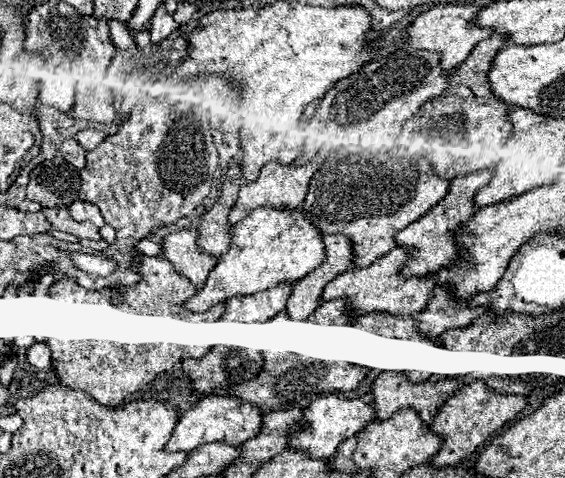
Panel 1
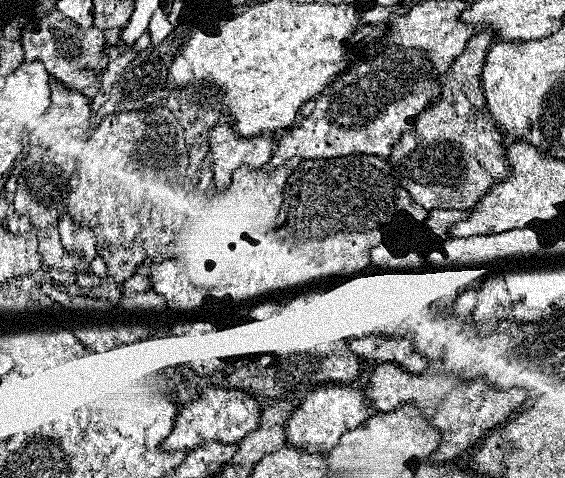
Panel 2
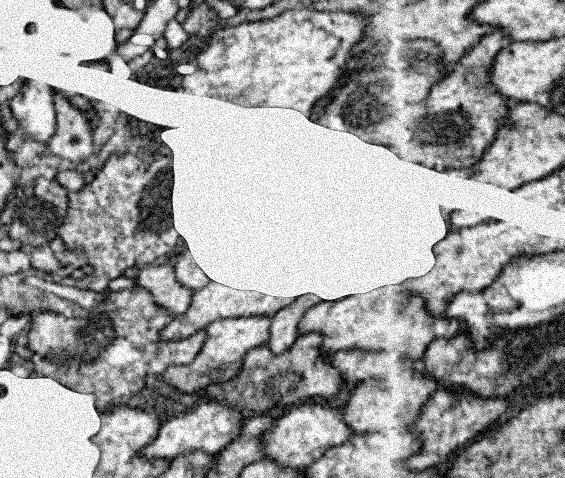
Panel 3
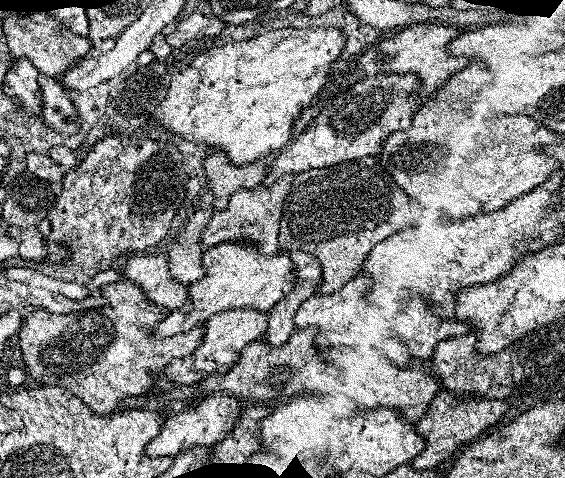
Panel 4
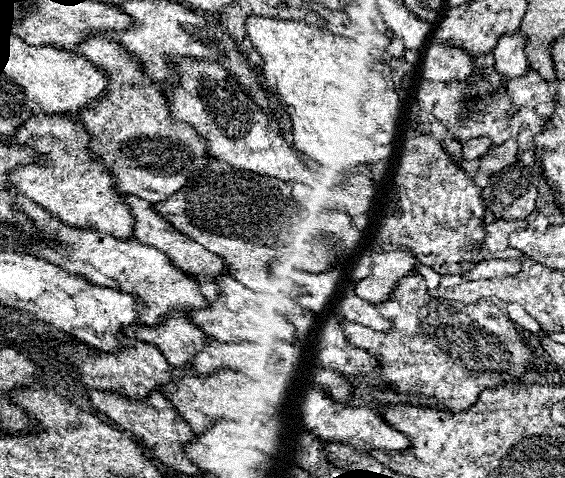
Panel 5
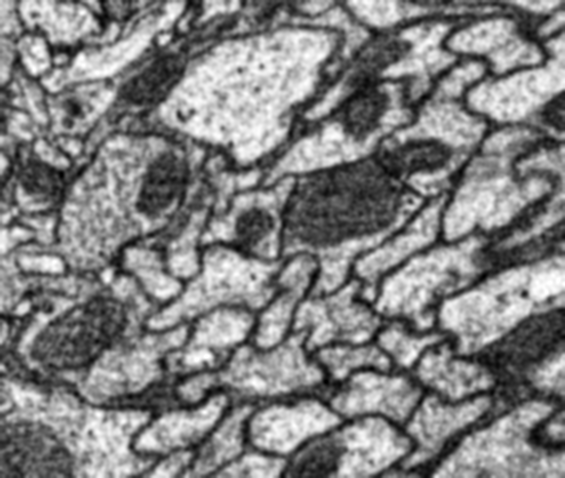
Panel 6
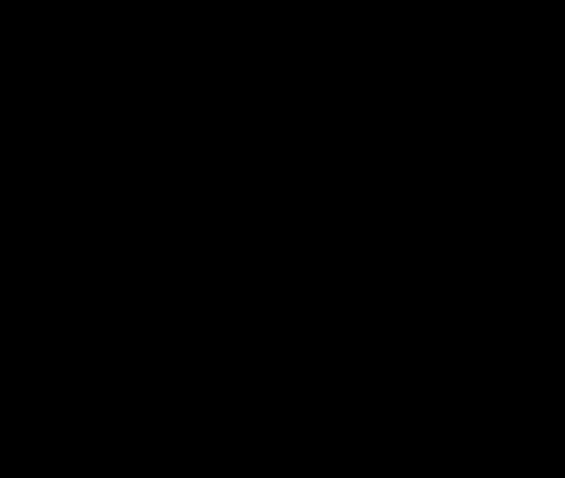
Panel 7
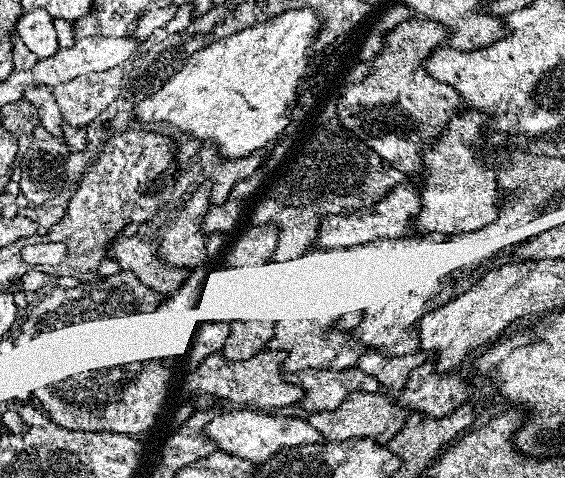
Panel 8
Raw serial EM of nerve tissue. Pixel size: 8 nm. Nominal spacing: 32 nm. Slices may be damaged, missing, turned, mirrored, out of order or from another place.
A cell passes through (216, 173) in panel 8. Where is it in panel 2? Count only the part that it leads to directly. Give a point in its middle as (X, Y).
(228, 150)

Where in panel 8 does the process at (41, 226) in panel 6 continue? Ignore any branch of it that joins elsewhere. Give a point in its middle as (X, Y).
(47, 216)

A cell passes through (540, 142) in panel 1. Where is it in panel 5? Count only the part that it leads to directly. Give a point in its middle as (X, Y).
(64, 180)

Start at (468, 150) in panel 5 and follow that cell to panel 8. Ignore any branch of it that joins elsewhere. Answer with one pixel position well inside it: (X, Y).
(76, 138)

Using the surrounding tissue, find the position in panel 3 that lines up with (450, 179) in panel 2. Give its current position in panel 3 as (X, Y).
(460, 136)

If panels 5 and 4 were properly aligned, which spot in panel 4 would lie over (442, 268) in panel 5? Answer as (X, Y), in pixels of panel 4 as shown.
(82, 276)

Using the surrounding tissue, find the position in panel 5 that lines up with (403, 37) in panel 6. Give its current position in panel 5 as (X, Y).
(188, 18)

